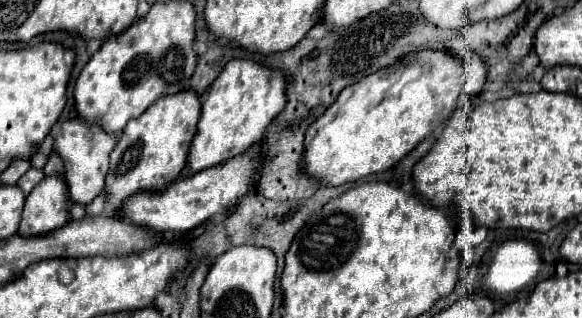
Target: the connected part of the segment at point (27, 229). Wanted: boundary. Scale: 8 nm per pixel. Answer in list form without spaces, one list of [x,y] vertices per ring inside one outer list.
[[[46,176],[24,202],[20,236],[50,234],[68,222],[68,188],[58,176]]]

